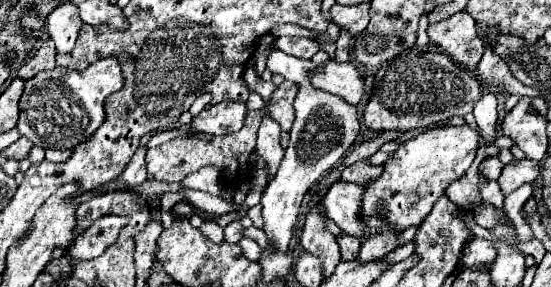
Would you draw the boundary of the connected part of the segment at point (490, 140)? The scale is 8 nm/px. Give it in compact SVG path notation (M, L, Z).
M483 87L483 97L479 99L479 103L473 109L475 121L481 129L481 137L483 137L483 145L493 145L497 139L497 97L491 89Z

